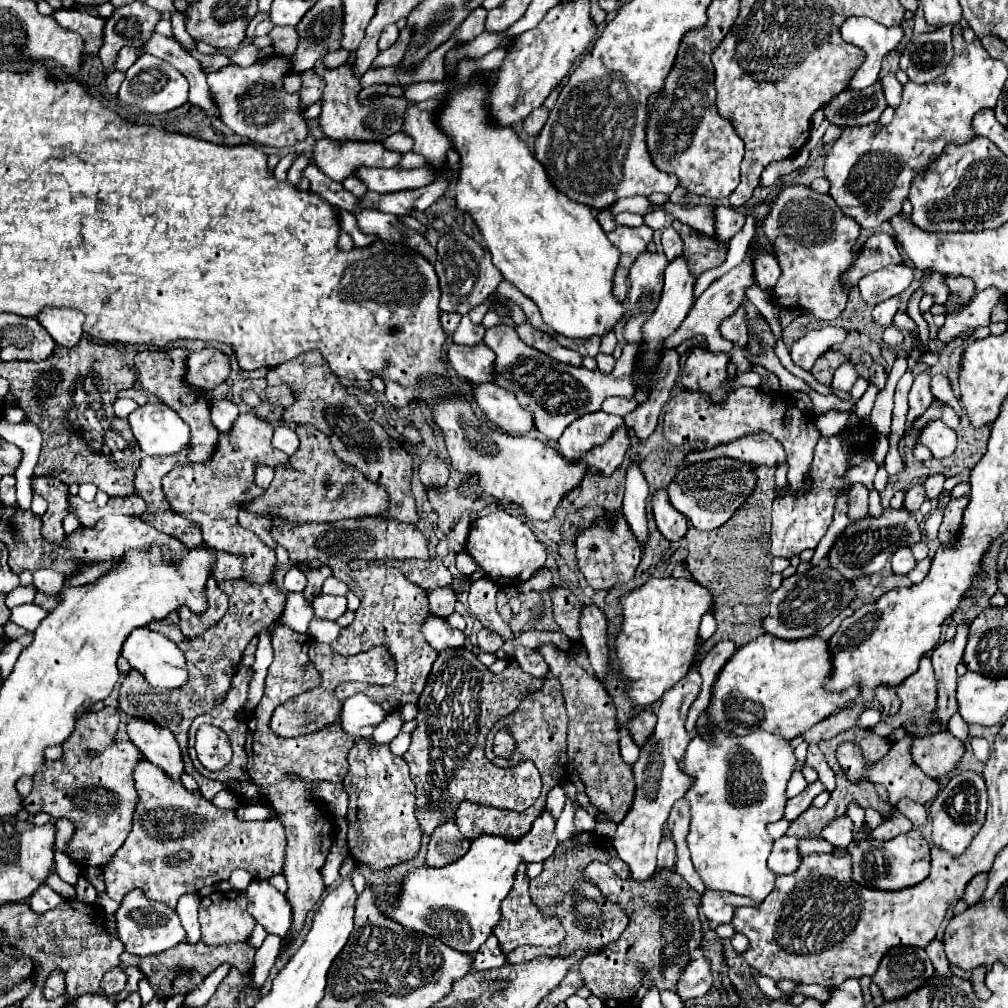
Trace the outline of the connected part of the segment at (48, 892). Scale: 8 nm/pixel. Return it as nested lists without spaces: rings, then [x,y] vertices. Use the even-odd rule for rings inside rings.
[[[42,884],[42,886],[40,886],[40,888],[30,896],[28,904],[30,904],[30,908],[32,908],[34,912],[44,914],[44,912],[56,908],[62,900],[64,900],[64,898],[62,898],[58,892],[54,892],[50,886]]]

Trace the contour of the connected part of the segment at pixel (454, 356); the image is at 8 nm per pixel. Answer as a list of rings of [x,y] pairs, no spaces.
[[[484,342],[474,346],[450,344],[446,356],[450,368],[454,368],[460,378],[470,380],[472,384],[486,384],[494,380],[496,354]]]

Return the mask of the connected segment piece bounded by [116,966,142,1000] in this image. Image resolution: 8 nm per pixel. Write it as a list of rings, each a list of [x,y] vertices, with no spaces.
[[[128,966],[124,972],[126,972],[126,988],[116,996],[116,1000],[124,1000],[128,994],[138,990],[138,980],[142,978],[142,972],[138,968],[134,968],[134,966],[132,968]]]

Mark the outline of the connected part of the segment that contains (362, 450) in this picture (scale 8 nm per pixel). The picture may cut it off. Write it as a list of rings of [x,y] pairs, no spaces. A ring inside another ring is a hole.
[[[300,358],[286,362],[282,366],[276,366],[266,374],[268,386],[288,382],[298,392],[296,402],[284,410],[284,422],[286,424],[312,424],[318,430],[326,432],[328,438],[332,440],[332,448],[334,448],[336,456],[340,456],[340,460],[344,460],[346,464],[352,464],[354,468],[360,468],[360,472],[364,472],[366,476],[372,476],[372,480],[380,480],[380,484],[384,484],[384,488],[388,488],[388,494],[392,496],[392,512],[388,512],[388,516],[380,516],[380,518],[390,518],[390,520],[394,518],[398,522],[416,524],[418,510],[416,510],[412,488],[410,488],[412,456],[396,440],[392,440],[376,420],[372,420],[366,414],[364,406],[354,396],[350,396],[348,390],[342,386],[340,378],[336,378],[332,388],[326,386],[322,378],[324,378],[324,374],[320,374],[316,378],[306,376],[300,366]]]

